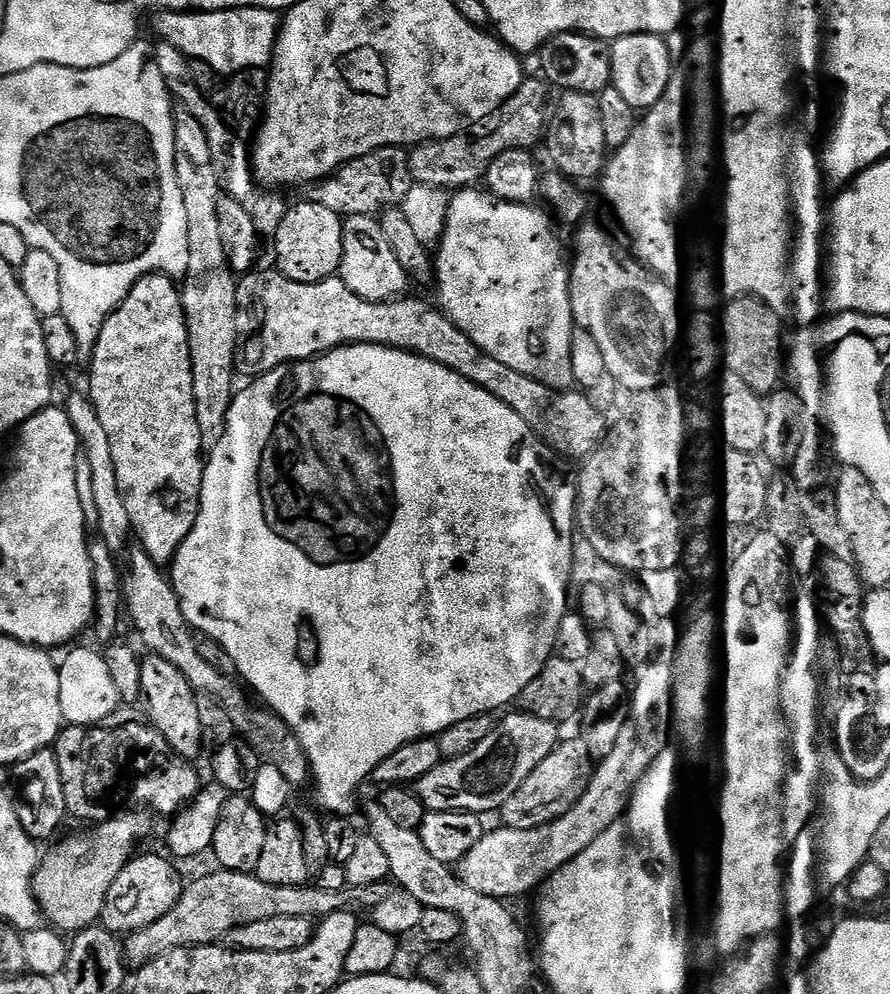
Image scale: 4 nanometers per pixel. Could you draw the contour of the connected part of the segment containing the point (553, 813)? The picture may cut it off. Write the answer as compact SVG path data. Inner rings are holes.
M572 740L557 743L556 749L539 764L526 778L522 787L508 799L502 809L503 823L510 828L530 830L542 826L543 823L558 818L570 810L587 788L587 780L591 777L594 761L588 755L583 743Z

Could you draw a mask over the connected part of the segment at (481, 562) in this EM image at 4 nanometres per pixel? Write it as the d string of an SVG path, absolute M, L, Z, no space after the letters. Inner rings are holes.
M345 344L339 348L333 348L330 352L314 356L311 360L297 360L290 364L282 364L273 372L266 372L255 377L249 384L252 384L249 388L244 388L241 392L239 389L233 395L224 427L224 437L220 439L216 448L211 449L210 455L207 457L202 478L198 518L194 522L190 534L182 542L180 549L176 551L176 558L170 565L170 579L180 599L182 614L188 620L189 625L197 633L205 632L210 639L217 640L224 647L225 654L236 663L236 668L240 671L239 679L253 693L256 691L265 700L261 701L277 716L282 717L288 723L288 728L300 739L300 744L308 756L311 775L320 783L321 790L332 792L337 788L340 791L336 800L326 800L322 804L323 808L332 814L339 811L336 810L339 807L350 808L353 806L356 794L355 786L362 783L364 779L367 781L373 770L386 758L390 758L390 754L394 754L394 750L406 746L411 740L439 737L440 733L445 732L450 726L454 726L458 722L483 717L488 714L484 712L492 712L495 708L505 707L504 709L507 709L509 707L507 704L511 700L512 703L519 701L526 686L530 686L530 682L534 682L534 678L538 678L538 674L544 669L545 662L550 658L550 649L556 639L558 626L569 611L568 579L571 574L571 534L576 519L578 492L573 485L572 488L568 485L567 478L551 464L553 453L550 451L549 445L533 432L532 427L513 408L503 404L497 396L482 390L477 384L470 383L464 376L459 376L453 368L448 368L436 360L430 360L427 356L421 356L415 352L390 348L387 344Z

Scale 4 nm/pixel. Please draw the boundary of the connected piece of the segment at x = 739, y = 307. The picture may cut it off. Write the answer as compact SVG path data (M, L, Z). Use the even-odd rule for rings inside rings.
M751 295L733 299L724 312L724 332L722 331L722 356L732 367L731 375L746 381L753 390L761 394L772 392L780 384L780 375L786 372L786 364L780 361L780 320L776 317L777 309Z

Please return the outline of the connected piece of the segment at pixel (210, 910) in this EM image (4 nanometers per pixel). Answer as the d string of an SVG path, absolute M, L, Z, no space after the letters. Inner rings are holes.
M215 870L209 876L196 880L180 893L180 900L158 922L123 937L124 963L129 969L139 970L154 958L164 956L179 948L200 948L204 944L216 944L236 929L250 922L279 916L307 916L323 918L331 912L341 911L339 892L324 892L318 886L283 888L270 886L247 872Z

